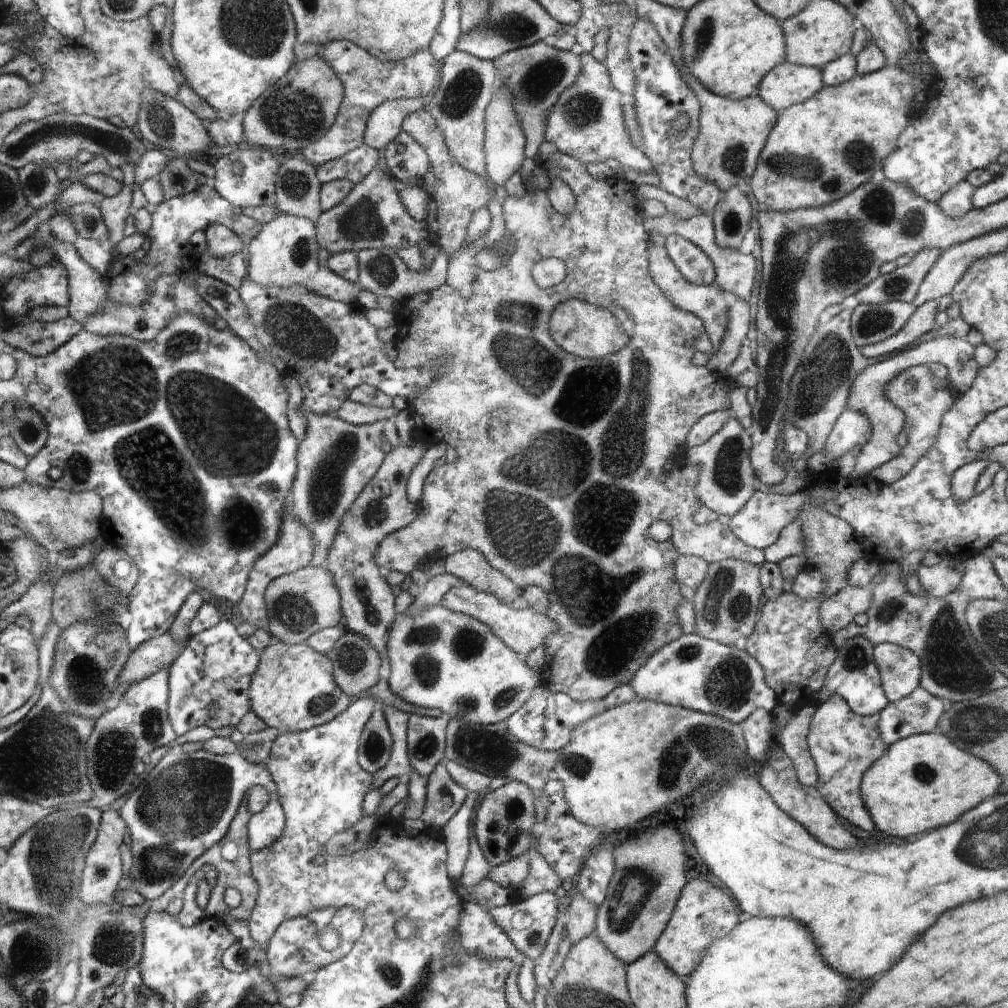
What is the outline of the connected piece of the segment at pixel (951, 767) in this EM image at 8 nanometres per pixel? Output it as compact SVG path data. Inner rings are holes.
M936 728L930 733L916 733L889 745L886 752L864 773L860 796L877 830L890 836L908 838L912 834L956 821L960 814L996 794L1002 779L988 762L958 748Z

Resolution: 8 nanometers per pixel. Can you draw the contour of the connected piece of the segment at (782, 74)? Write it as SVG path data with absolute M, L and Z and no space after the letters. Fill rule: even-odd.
M784 61L765 75L766 82L761 82L762 94L759 97L778 112L808 101L822 88L820 68L806 68L806 65Z

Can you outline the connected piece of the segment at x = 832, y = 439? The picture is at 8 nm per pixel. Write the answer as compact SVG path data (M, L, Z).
M847 408L837 418L828 436L827 451L830 456L841 457L856 444L869 439L871 424L866 415Z

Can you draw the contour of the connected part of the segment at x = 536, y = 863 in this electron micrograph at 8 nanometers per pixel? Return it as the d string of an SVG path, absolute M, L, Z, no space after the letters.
M533 844L528 854L531 856L528 876L514 890L518 890L524 899L544 891L554 893L560 886L560 877L546 862L545 857L536 850L536 844Z

